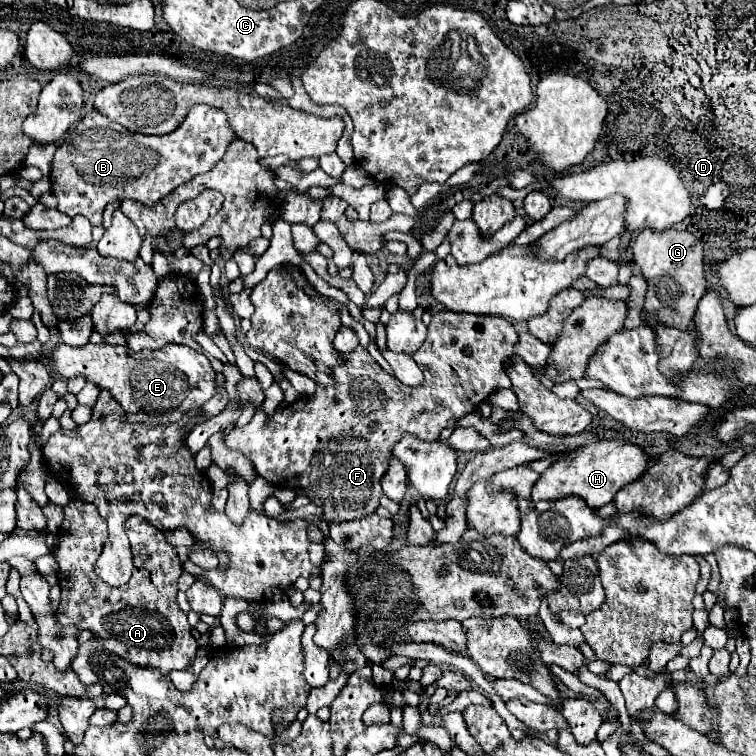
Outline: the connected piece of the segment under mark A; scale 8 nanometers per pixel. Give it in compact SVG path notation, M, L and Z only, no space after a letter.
M72 499L64 505L58 547L52 551L58 563L58 585L62 589L56 621L60 627L74 625L80 631L90 631L106 651L116 653L128 663L154 667L164 675L176 669L188 669L196 657L198 641L190 633L192 627L186 613L176 603L178 577L182 575L176 547L144 517L132 515L126 523L126 533L134 553L134 575L130 583L110 587L94 573L94 563L106 541L106 521L92 503Z

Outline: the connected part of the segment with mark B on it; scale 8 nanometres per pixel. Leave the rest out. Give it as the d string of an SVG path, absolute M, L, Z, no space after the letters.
M194 105L188 117L182 121L182 125L164 137L140 135L132 131L128 137L128 129L110 121L102 113L96 113L96 109L92 109L76 127L68 131L66 139L58 145L54 155L50 181L52 181L52 193L58 197L58 211L62 211L68 217L84 215L92 225L100 225L102 213L108 203L132 199L136 203L142 203L144 207L152 207L156 205L156 201L172 193L172 189L184 185L188 179L210 171L216 165L216 161L224 157L228 145L234 139L236 133L232 133L232 127L228 125L224 111L208 105Z

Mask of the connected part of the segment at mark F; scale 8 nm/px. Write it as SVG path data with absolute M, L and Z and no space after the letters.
M438 311L432 315L428 327L428 337L424 345L416 351L416 363L424 373L424 385L418 389L406 387L398 379L386 375L386 371L370 357L362 347L346 353L346 363L332 369L336 387L318 385L316 395L300 397L290 407L276 409L272 419L266 417L262 407L256 407L252 421L240 429L232 429L226 435L226 447L238 449L274 487L282 489L304 489L306 497L320 505L326 523L352 521L376 513L382 497L382 477L388 471L388 461L392 459L392 447L400 441L404 433L412 433L422 441L436 441L444 429L456 429L458 419L478 409L492 391L510 387L510 379L504 373L504 359L514 355L514 345L518 335L514 325L504 317L492 315L468 315Z

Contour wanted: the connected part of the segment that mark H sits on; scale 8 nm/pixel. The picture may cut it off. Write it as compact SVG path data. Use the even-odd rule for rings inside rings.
M612 439L612 441L596 441L586 447L580 447L576 451L570 451L566 459L558 459L554 465L550 465L538 479L538 483L532 489L534 501L558 501L564 497L580 497L584 499L592 509L600 509L602 505L614 501L614 495L628 483L640 479L648 469L648 455L634 443Z

